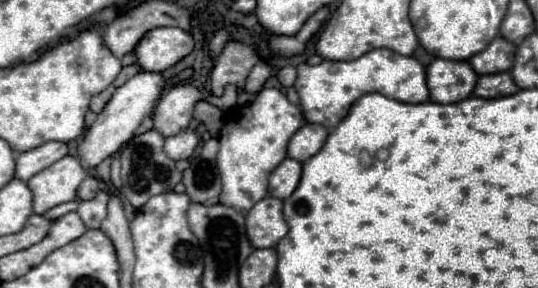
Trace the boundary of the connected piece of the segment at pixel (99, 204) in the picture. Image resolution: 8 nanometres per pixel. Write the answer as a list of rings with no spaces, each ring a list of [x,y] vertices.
[[[99,190],[93,200],[79,202],[77,214],[81,216],[81,220],[85,222],[87,228],[99,228],[99,226],[101,226],[103,218],[107,216],[107,202],[109,202],[109,196],[111,196],[109,190]]]

